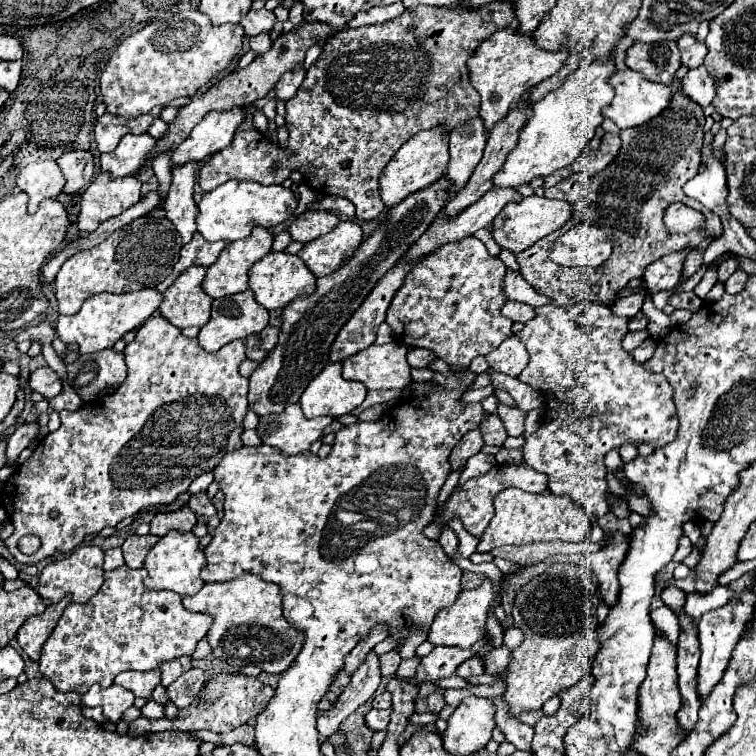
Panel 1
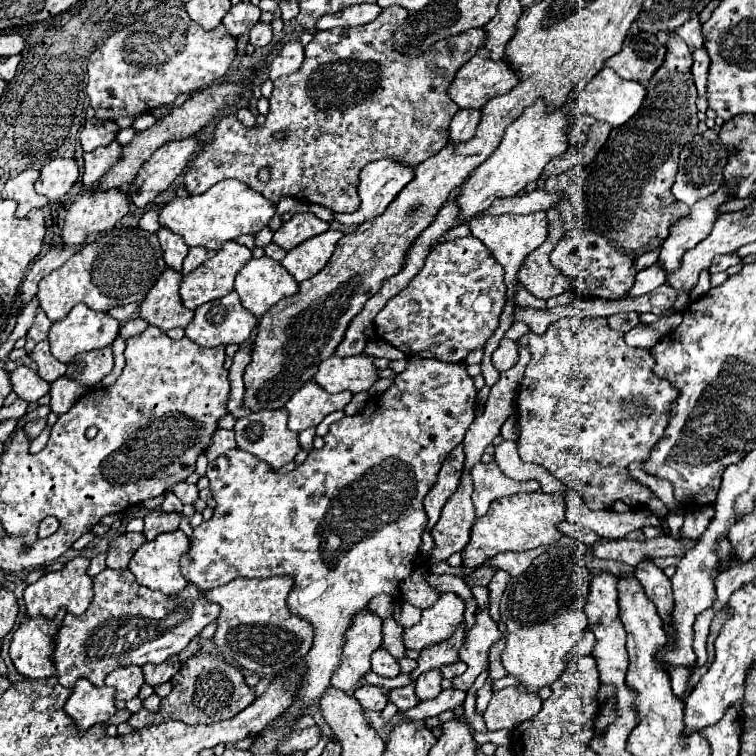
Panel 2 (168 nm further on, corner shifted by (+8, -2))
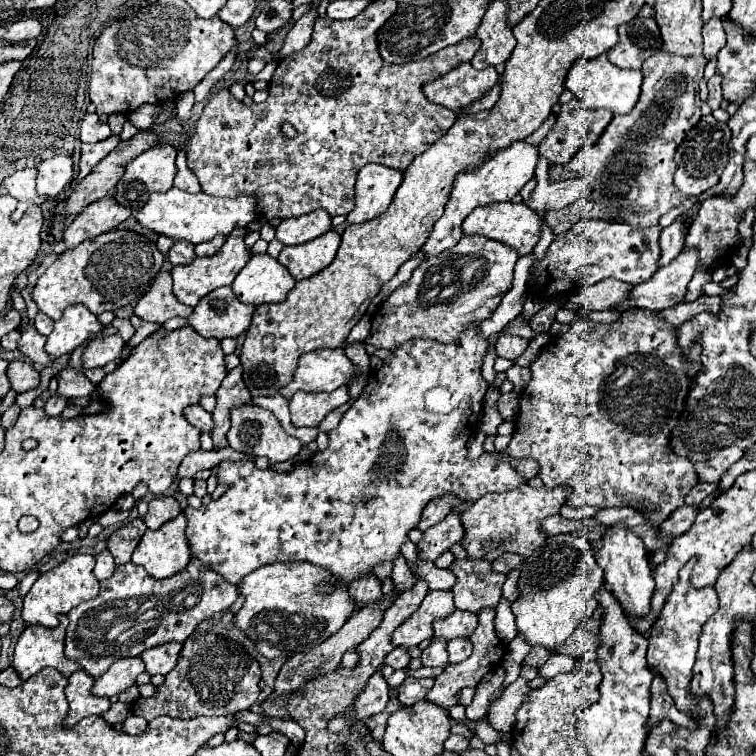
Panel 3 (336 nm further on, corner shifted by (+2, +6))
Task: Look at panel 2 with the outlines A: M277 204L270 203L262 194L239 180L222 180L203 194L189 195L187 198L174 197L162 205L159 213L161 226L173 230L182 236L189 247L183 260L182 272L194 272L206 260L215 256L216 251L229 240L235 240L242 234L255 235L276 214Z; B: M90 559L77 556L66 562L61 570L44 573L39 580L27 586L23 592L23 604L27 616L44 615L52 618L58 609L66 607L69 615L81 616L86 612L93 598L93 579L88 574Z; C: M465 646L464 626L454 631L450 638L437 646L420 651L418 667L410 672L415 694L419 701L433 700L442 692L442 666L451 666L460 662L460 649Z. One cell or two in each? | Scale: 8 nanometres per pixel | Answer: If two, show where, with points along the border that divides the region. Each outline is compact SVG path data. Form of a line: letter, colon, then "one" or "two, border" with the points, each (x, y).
A: two, border (189, 247), (192, 245), (202, 245), (210, 247), (215, 251)
B: one
C: two, border (440, 669), (428, 669), (413, 681)

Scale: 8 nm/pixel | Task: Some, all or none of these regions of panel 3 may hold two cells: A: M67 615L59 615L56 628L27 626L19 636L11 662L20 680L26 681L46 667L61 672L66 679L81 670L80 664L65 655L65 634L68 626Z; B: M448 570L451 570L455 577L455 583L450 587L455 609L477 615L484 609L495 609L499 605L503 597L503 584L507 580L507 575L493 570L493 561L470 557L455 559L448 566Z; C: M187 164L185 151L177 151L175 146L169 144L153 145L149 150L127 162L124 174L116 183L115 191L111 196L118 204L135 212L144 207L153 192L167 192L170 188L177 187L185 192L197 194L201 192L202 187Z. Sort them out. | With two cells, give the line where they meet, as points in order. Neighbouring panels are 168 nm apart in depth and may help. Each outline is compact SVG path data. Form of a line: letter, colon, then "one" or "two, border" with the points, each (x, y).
A: one
B: one
C: two, border (177, 151), (174, 160), (176, 172), (171, 183), (173, 186)

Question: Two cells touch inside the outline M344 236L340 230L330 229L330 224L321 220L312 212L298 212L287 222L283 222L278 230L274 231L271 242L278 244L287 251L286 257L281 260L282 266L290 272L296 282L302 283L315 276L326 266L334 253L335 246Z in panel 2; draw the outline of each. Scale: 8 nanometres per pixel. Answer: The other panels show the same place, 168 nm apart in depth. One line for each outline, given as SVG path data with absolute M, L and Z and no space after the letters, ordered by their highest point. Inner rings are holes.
M298 212L274 231L271 242L289 251L322 232L330 229L330 224L312 212Z
M326 230L319 236L313 236L287 251L281 264L296 282L302 283L304 280L309 280L326 266L334 253L338 240L343 236L344 232L340 230Z

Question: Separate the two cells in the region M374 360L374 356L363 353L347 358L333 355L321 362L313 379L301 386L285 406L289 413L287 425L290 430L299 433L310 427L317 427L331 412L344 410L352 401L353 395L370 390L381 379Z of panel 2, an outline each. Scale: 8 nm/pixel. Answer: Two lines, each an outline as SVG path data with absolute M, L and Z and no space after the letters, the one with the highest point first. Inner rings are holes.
M364 353L347 358L333 355L321 362L314 374L314 382L330 394L346 390L350 390L353 395L366 392L381 379L374 360L374 356Z
M312 379L288 400L285 406L289 413L287 425L298 433L317 427L331 412L344 410L352 398L350 390L330 394Z

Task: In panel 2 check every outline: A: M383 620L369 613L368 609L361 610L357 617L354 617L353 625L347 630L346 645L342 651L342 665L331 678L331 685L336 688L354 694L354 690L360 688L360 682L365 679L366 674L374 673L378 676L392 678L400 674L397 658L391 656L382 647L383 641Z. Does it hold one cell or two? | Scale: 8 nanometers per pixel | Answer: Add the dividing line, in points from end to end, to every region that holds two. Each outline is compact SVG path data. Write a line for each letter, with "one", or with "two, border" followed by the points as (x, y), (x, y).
A: two, border (380, 647), (370, 656), (371, 672)

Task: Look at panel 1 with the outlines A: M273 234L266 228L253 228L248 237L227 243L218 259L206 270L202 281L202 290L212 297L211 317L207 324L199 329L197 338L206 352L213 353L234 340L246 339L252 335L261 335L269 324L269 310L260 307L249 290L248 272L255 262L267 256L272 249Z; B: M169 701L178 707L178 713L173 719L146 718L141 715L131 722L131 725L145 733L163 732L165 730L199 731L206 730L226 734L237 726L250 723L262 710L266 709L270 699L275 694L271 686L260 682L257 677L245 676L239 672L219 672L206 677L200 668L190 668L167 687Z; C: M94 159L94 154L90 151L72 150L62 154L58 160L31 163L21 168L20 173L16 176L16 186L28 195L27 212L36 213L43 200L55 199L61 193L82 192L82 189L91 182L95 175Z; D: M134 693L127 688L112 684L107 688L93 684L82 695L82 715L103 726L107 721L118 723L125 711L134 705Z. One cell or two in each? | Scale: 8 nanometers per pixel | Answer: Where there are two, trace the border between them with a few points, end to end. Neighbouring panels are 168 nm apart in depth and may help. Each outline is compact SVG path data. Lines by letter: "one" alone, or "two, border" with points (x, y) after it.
A: two, border (248, 289), (246, 288), (242, 291), (213, 299)
B: two, border (207, 677), (190, 703), (178, 709)
C: two, border (56, 161), (64, 178), (62, 192)
D: two, border (82, 707), (86, 705), (98, 706), (103, 715), (109, 720)

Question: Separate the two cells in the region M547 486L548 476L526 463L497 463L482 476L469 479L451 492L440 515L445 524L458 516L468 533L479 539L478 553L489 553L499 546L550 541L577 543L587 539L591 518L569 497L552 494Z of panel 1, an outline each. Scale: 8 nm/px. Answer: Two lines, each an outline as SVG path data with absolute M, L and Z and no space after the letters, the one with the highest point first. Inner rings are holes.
M497 463L482 476L469 479L464 485L457 487L454 492L451 492L450 499L447 500L443 509L441 509L440 515L445 524L448 524L449 521L458 516L468 533L479 539L494 516L494 499L498 493L503 492L505 488L515 487L519 488L519 490L525 490L525 492L541 494L548 490L547 486L548 476L534 470L534 468L530 468L526 463L521 465Z
M515 487L505 488L495 496L494 508L494 516L476 546L478 553L489 553L499 546L521 546L533 542L577 543L587 539L591 531L591 518L583 508L569 497L552 494L549 490L533 494Z

